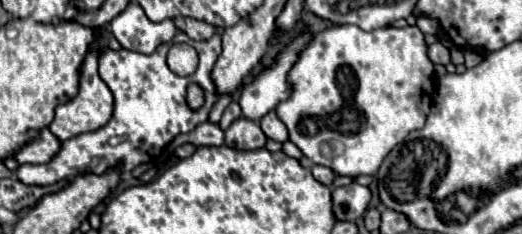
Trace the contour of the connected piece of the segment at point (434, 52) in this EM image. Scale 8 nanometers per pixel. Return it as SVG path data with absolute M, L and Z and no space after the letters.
M435 42L429 46L429 60L433 64L443 64L447 66L451 62L451 56L449 56L449 50L441 44L441 42Z

